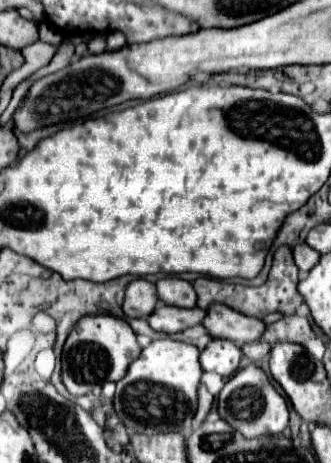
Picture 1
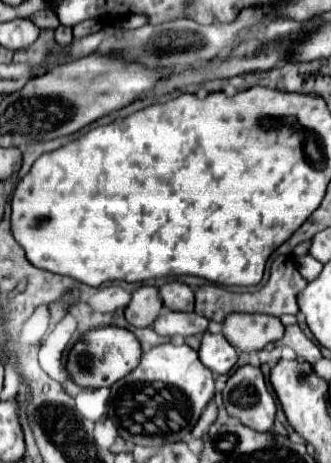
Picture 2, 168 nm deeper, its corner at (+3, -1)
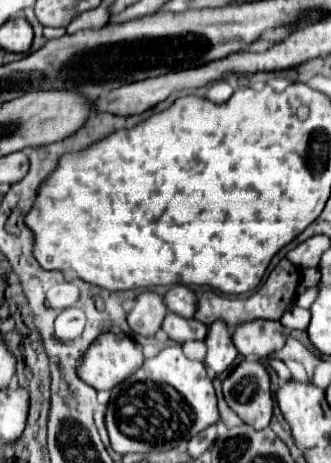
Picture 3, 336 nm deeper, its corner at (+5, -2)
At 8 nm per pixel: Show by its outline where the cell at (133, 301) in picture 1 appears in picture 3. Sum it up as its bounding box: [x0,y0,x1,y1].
[127,292,167,336]

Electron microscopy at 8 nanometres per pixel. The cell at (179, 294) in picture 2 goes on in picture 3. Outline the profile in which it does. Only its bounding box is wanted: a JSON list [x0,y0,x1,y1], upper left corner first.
[163,284,197,318]

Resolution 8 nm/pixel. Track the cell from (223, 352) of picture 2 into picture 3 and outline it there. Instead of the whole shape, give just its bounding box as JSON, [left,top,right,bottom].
[205,320,237,374]

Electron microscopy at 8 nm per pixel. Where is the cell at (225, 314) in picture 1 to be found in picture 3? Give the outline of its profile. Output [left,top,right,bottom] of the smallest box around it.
[231,320,285,358]

